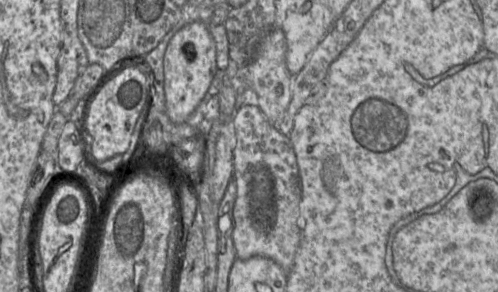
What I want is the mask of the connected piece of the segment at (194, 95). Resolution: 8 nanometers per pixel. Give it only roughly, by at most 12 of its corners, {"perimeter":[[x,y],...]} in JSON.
{"perimeter":[[208,26],[180,28],[163,66],[167,114],[185,123],[218,71]]}

